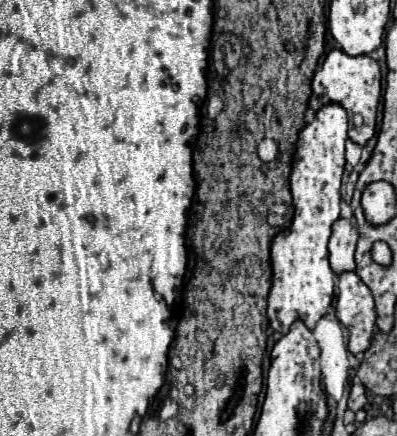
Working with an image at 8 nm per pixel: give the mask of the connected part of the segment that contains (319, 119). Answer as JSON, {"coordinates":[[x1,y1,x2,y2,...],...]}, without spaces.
{"coordinates":[[328,102,298,134,290,174,294,218,288,230,274,236,270,248,272,288,268,296,268,320,272,330,280,334,288,332,294,320,304,320,312,330,332,304,334,272,328,264,328,238,332,234,332,222,340,216,340,182,346,162,344,144,348,140,346,128,348,114,344,108,336,102]]}

